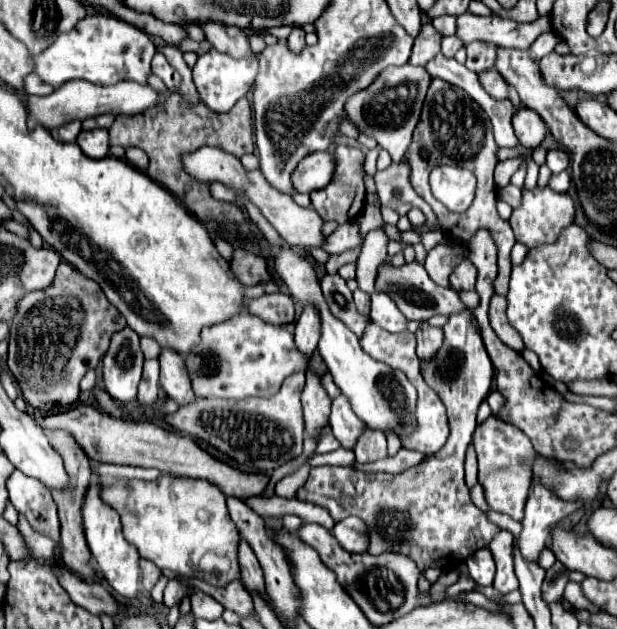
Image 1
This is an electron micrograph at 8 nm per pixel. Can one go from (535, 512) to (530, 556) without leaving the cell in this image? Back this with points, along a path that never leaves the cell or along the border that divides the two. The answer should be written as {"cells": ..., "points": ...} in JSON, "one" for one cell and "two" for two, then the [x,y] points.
{"cells":"one","points":[[537,530]]}

